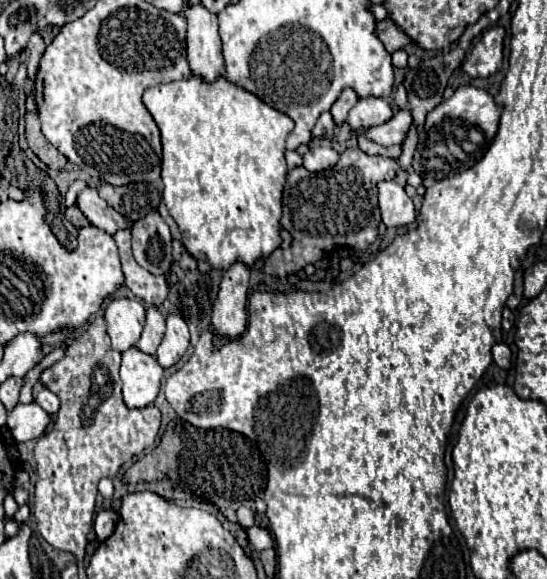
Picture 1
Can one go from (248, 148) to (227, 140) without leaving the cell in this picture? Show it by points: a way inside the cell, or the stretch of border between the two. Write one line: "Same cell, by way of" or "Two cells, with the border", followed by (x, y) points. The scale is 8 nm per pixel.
Same cell, by way of (238, 143)

